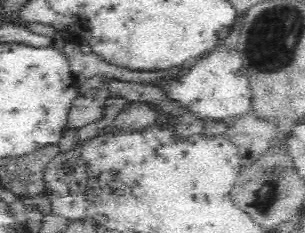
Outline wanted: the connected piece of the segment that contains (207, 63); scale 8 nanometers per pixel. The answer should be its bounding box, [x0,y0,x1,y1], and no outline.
[158,45,250,119]

